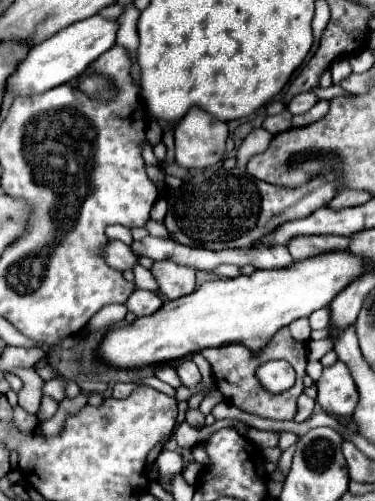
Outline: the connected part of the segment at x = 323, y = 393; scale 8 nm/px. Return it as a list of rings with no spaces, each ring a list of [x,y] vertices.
[[[336,361],[332,367],[326,367],[316,385],[318,403],[326,413],[338,417],[352,417],[358,405],[358,389],[348,367],[342,361]]]

